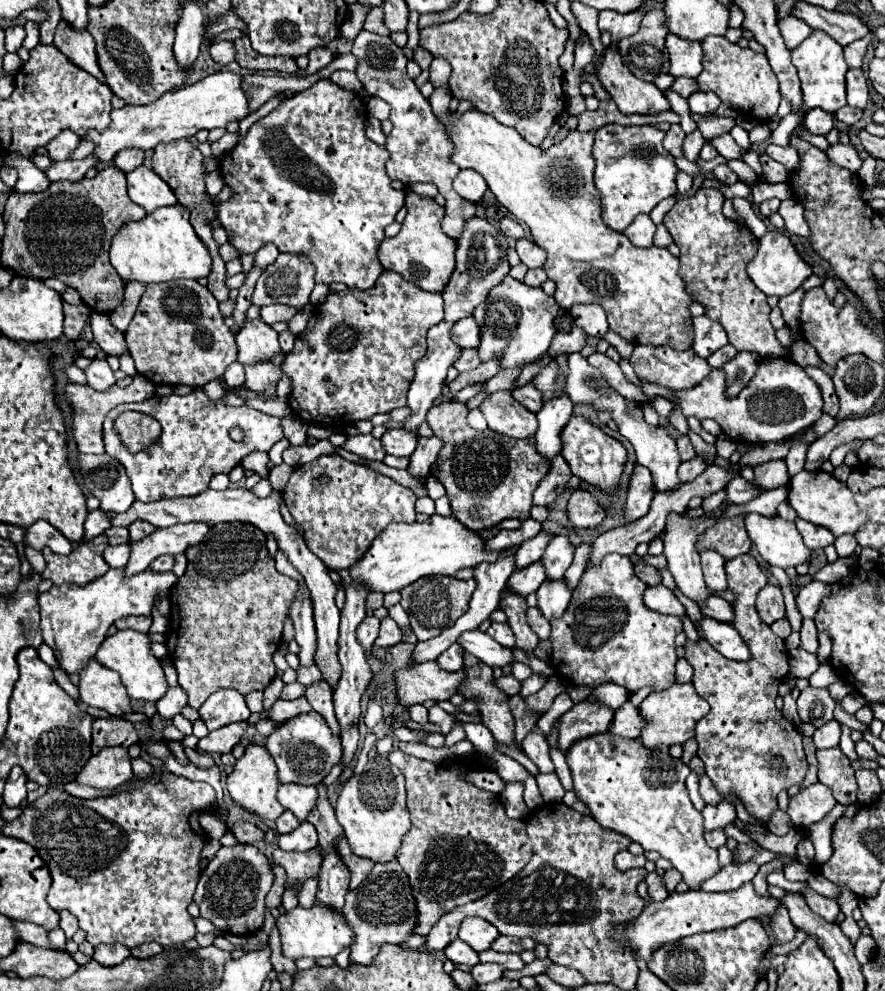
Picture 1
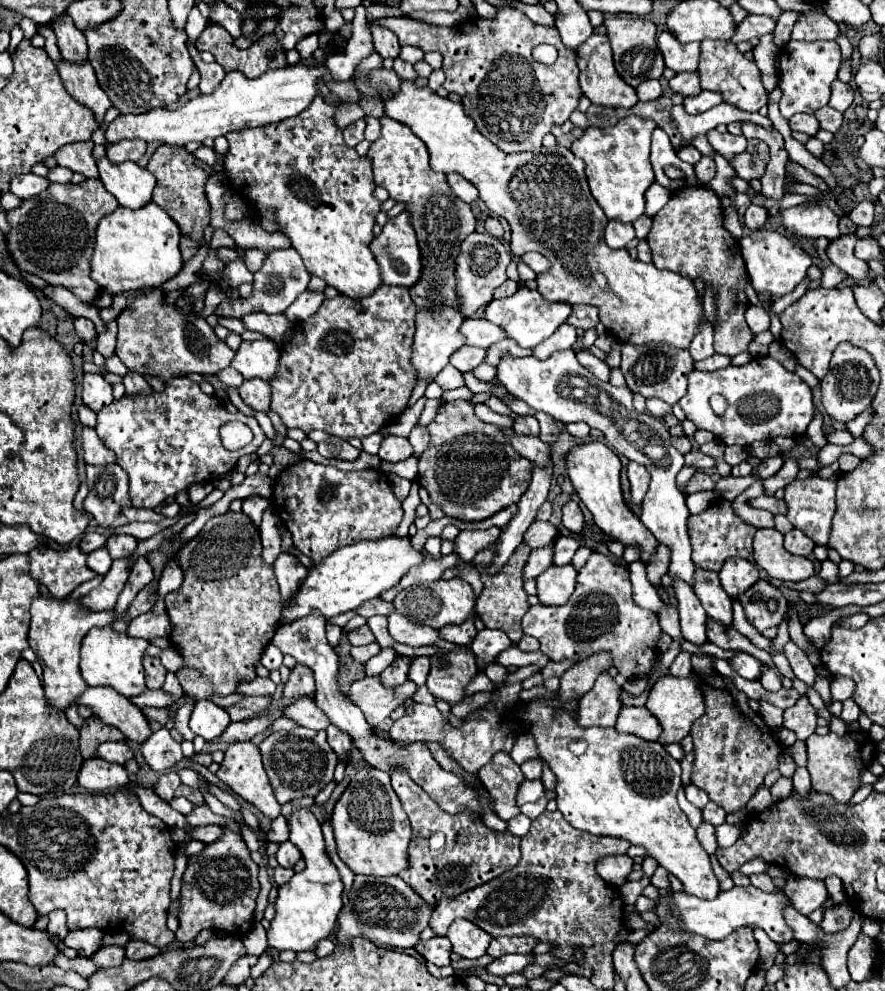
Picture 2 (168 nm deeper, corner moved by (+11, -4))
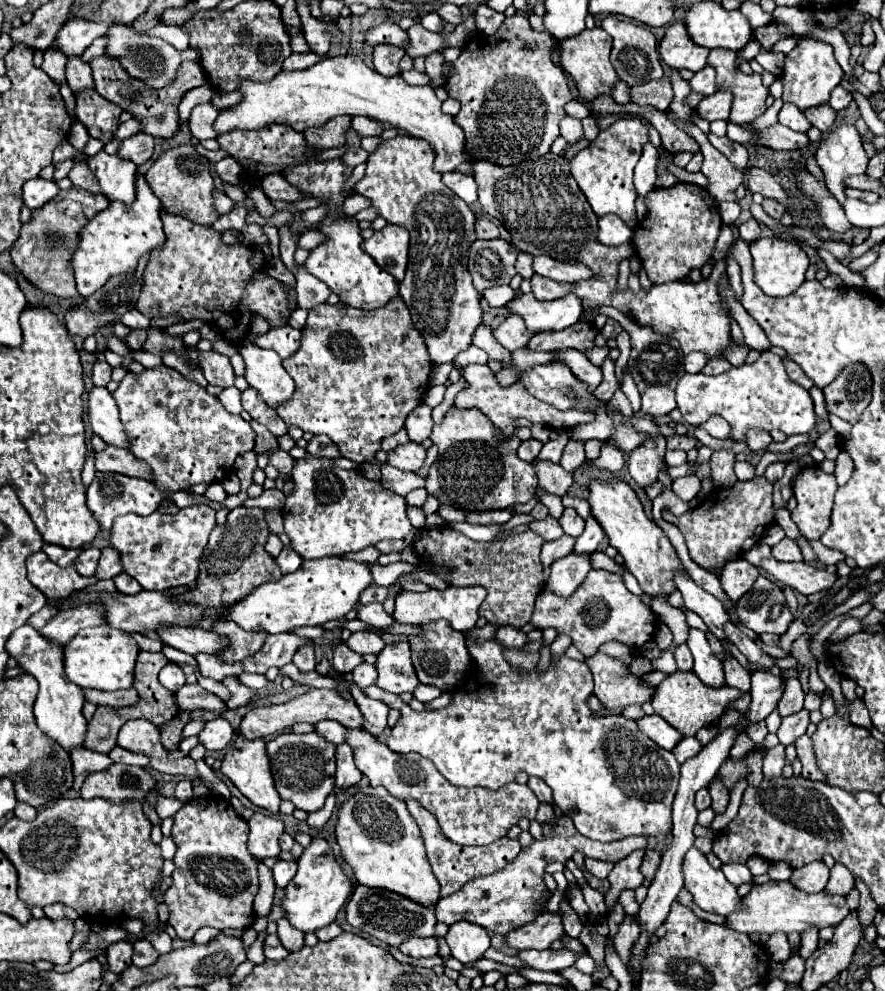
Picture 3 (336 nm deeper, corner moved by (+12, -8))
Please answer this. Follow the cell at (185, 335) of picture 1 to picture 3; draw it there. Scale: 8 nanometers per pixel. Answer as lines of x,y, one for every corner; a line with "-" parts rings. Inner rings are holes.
203,352
201,354
201,368
205,372
205,378
209,384
219,388
229,388
235,382
233,366
227,356
221,356
217,352

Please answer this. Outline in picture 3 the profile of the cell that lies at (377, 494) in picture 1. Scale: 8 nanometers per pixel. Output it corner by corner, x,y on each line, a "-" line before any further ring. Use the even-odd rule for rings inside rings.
305,454
305,458
295,460
291,476
295,478
295,490
291,496
287,496
281,512
285,518
285,534
291,538
291,548
295,548
295,552
305,560
357,552
377,544
383,538
407,538
413,528
407,518
405,498
391,490
385,490
381,482
367,480
361,470
343,470
335,466
331,458

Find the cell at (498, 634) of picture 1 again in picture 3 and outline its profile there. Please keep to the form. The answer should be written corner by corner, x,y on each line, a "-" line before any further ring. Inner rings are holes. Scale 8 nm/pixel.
501,626
495,634
495,638
505,646
505,648
521,648
527,644
527,634
523,630
517,630
513,626

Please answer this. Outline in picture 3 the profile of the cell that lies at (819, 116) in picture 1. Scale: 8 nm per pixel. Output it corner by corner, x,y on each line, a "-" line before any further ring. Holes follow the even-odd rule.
783,104
781,112
779,112
779,122
789,126
791,130
799,130
799,132
807,132
809,126
811,126
807,122
805,114
795,104

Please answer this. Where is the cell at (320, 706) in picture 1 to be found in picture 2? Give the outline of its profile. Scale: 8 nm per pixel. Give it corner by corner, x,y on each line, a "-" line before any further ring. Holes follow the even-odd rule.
296,664
290,680
284,686
284,698
300,698
300,696
308,696
314,698
314,676
310,672
310,668
304,668
302,664

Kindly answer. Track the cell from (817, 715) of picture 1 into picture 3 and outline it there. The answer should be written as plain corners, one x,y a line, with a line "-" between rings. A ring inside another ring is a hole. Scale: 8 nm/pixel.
799,710
787,718
781,720
781,726
777,730
777,738
783,746
789,746
793,744
799,736
805,734
807,730
807,724
809,724
809,712
807,710

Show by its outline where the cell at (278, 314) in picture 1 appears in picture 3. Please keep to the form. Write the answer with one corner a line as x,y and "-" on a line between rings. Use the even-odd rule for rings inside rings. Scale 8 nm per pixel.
291,326
271,328
267,334
257,336
257,338
249,332
247,338
249,338
251,342
255,342
259,348
275,350
283,360
285,360
285,358
291,358
291,356
295,354
295,350
301,346
301,330
291,328

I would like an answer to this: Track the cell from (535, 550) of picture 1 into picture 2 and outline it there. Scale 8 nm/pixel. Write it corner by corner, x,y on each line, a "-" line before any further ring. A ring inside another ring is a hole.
534,522
524,534
524,544
532,550
552,544
558,536
558,530
550,522

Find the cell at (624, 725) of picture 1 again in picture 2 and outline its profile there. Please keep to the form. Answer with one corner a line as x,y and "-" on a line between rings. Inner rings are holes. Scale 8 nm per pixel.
622,708
614,726
622,734
634,734
644,740
658,740
660,724
646,708

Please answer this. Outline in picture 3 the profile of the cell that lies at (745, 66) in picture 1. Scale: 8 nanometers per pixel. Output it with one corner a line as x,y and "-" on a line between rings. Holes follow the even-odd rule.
715,48
711,50
707,64
717,68
717,88
731,88
733,92
733,108
729,120
735,124
753,122
759,118
767,106
765,100
769,96
769,88
763,86
759,74
743,74
735,68
735,54
731,50

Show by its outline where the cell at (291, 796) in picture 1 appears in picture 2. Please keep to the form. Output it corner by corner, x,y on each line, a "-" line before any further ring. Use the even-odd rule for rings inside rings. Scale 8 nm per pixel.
294,808
288,820
290,842
300,848
306,870
294,874
292,880
278,888
276,898
276,916
268,928
268,946
276,950
292,950
292,952
314,952
318,942
330,938
336,926
336,918
342,908
342,882
336,866
330,862
324,846
324,836
320,822
308,808

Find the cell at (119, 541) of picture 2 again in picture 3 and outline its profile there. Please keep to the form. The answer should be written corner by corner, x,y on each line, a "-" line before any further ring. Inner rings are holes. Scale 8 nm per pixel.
103,548
101,558
99,558
99,566
95,570
95,576
99,580
107,580
107,578
115,578
121,570
123,568
119,564
119,554
113,548

